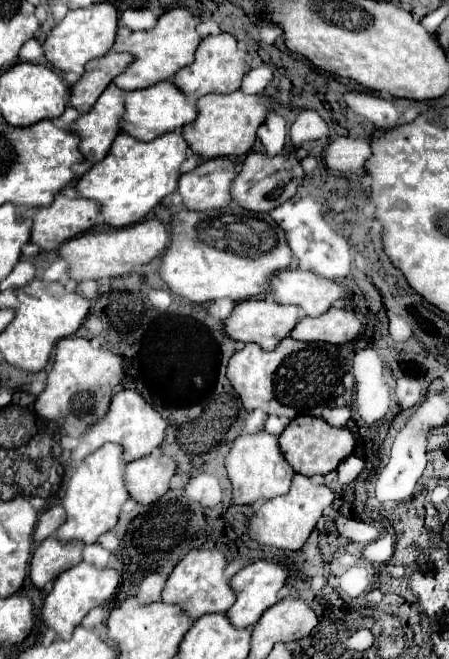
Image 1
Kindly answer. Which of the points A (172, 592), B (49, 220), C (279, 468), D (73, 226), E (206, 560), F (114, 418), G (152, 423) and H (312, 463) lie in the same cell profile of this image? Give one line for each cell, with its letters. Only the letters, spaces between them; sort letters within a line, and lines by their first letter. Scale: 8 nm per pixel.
A E
B D
C
F G
H

